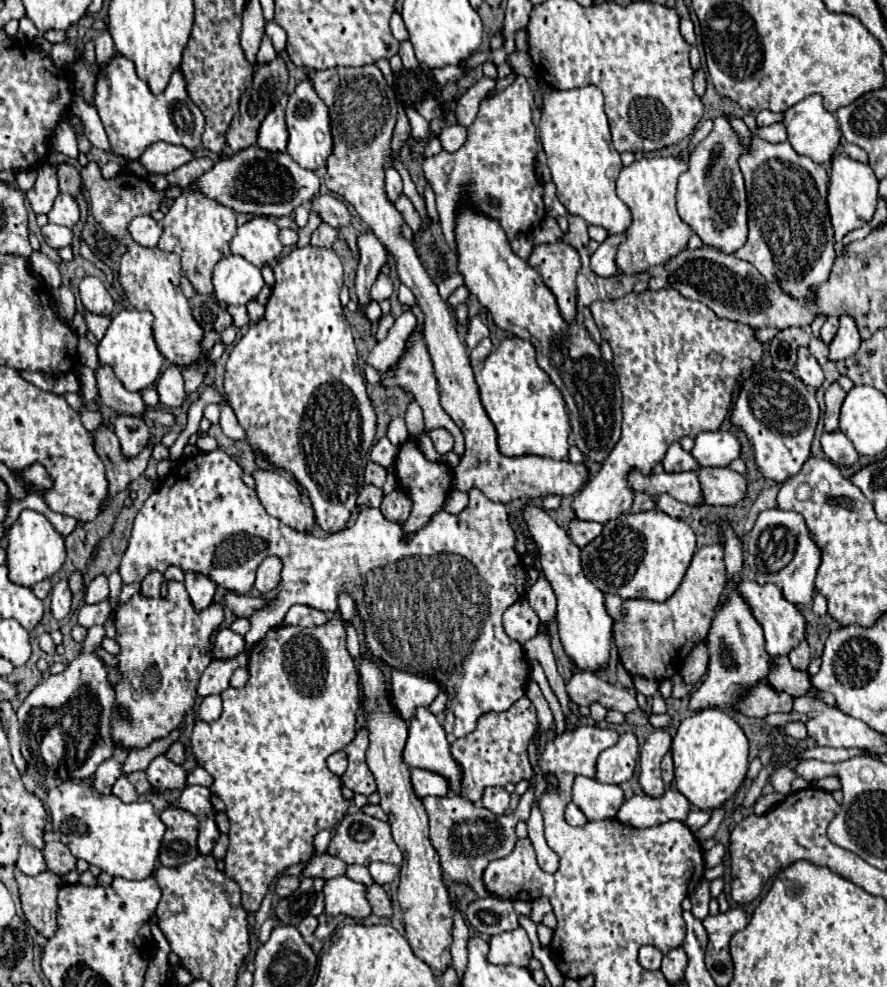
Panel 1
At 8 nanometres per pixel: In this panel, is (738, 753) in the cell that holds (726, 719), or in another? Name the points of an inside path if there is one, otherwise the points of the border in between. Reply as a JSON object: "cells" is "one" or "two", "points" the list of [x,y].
{"cells":"one","points":[[725,738]]}

